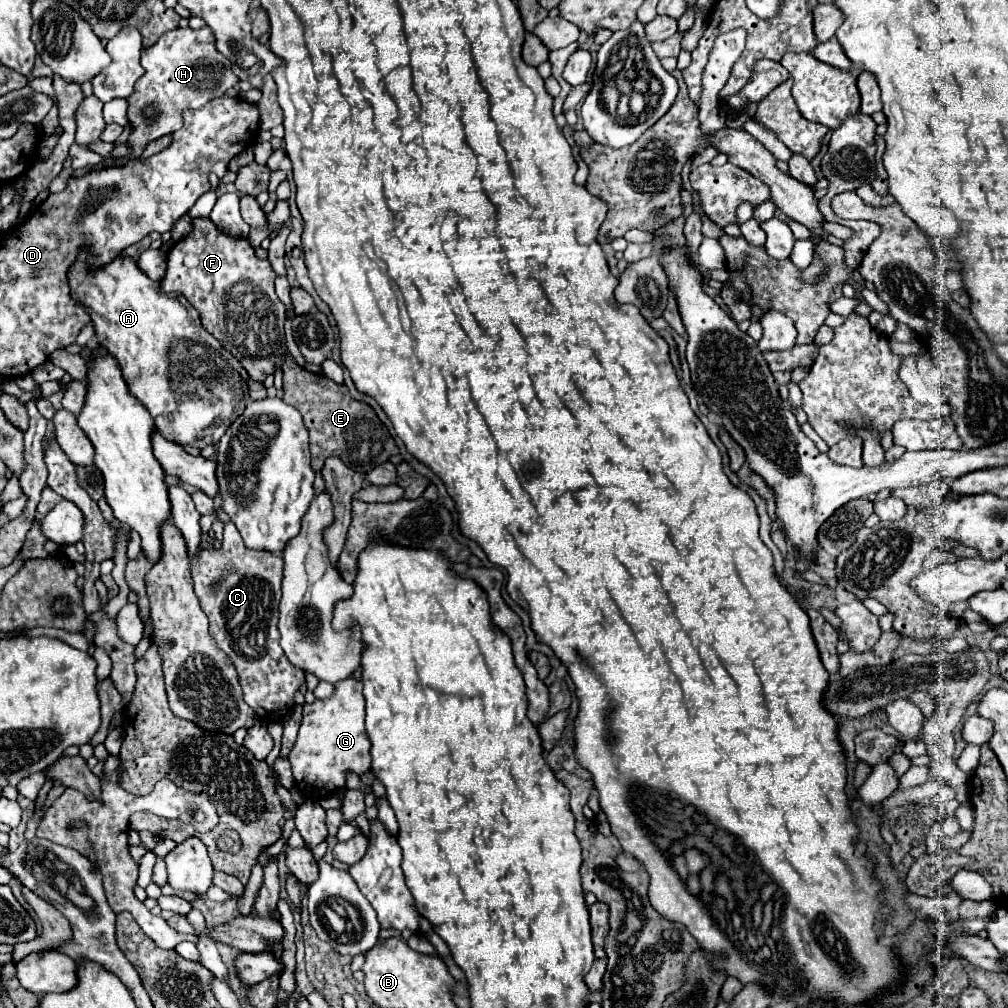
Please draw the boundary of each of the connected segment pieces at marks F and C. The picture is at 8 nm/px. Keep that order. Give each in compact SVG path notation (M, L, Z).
M194 218L194 228L188 236L178 240L174 248L168 252L168 270L162 278L164 292L184 294L186 300L198 310L204 328L220 340L220 344L246 368L250 380L264 382L266 376L276 372L278 358L288 352L286 336L284 336L284 312L286 306L274 292L274 270L268 260L260 260L254 254L254 248L244 238L232 238L214 228L208 218Z
M226 522L226 524L224 524L222 548L218 548L218 550L216 550L216 548L208 548L208 550L202 550L202 552L200 552L198 564L192 566L192 580L194 580L194 590L196 590L198 598L200 598L202 610L206 612L206 616L208 616L208 620L210 620L210 634L212 634L212 638L216 640L218 648L228 654L228 658L232 660L234 668L238 670L238 678L240 678L240 686L242 686L242 690L244 690L244 700L246 700L246 704L256 712L256 716L258 716L260 722L266 722L266 724L268 724L268 722L284 720L284 718L288 716L288 712L292 710L292 706L294 706L294 696L300 692L300 686L306 684L306 676L304 676L304 672L302 672L300 668L294 668L294 666L286 660L286 656L284 656L284 652L282 652L282 648L280 648L280 640L278 640L278 628L276 628L276 624L278 624L278 602L280 602L280 596L282 596L282 592L280 592L280 582L282 582L282 556L280 556L280 554L274 556L274 554L270 554L270 552L258 552L258 550L246 548L246 546L242 544L242 538L240 538L240 532L236 530L236 526L234 526L232 522Z

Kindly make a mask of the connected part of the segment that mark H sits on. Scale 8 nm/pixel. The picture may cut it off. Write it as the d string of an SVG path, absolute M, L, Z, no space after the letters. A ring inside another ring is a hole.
M208 26L200 30L176 28L166 32L166 36L160 36L158 44L142 50L142 66L146 74L136 82L134 94L128 98L128 120L132 126L128 142L132 144L132 154L126 156L120 166L130 158L140 158L148 142L180 130L182 112L186 108L202 108L206 102L224 96L226 90L238 84L238 76L234 76L230 60L216 50L214 32ZM148 106L156 108L156 116L152 120L144 116L144 108Z

